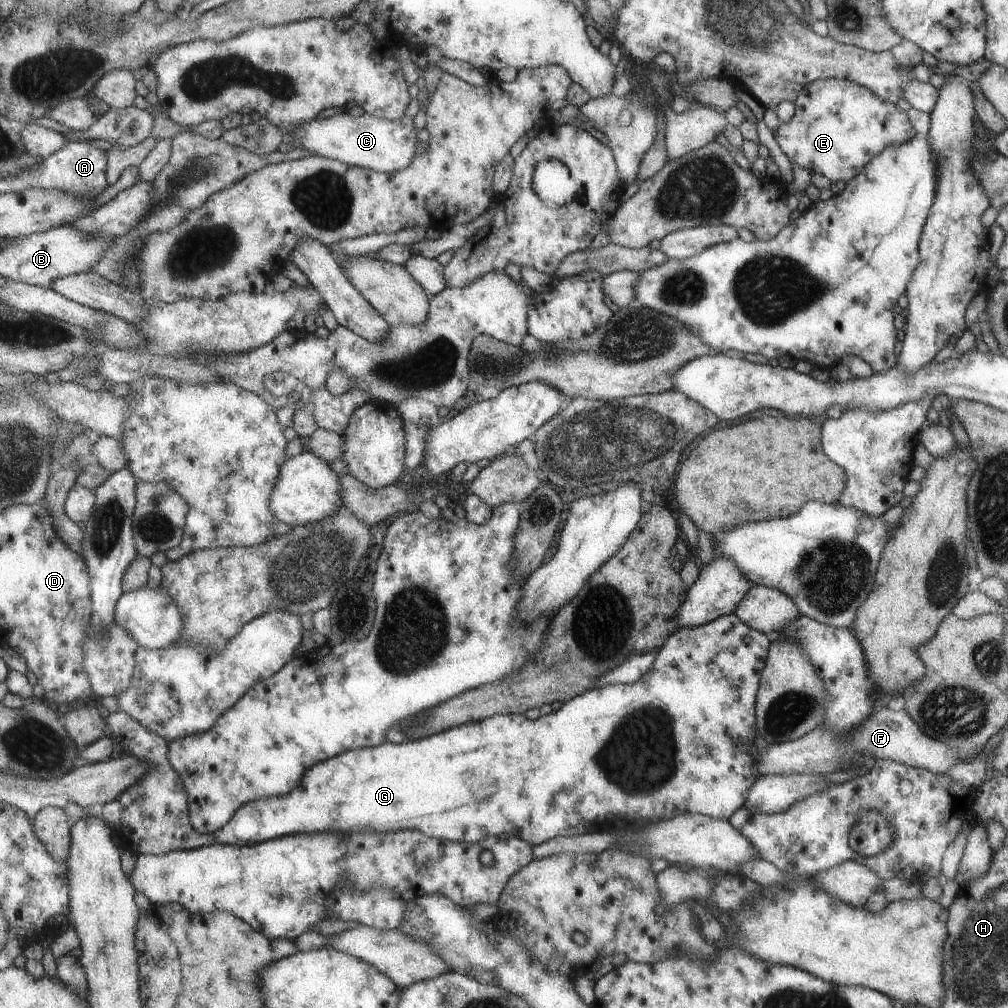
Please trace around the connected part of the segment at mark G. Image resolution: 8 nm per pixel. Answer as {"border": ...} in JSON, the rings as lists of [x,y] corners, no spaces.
{"border":[[[733,613],[715,618],[712,622],[703,626],[678,628],[668,638],[668,641],[660,647],[652,668],[639,681],[631,682],[631,684],[607,684],[607,686],[601,686],[601,688],[594,687],[571,697],[568,701],[561,703],[557,710],[552,710],[545,716],[539,715],[536,719],[528,719],[521,714],[493,715],[477,722],[460,724],[432,736],[421,737],[406,743],[391,744],[387,741],[376,747],[349,749],[336,757],[317,763],[309,769],[305,776],[301,778],[300,785],[296,786],[288,795],[259,799],[244,804],[236,812],[232,821],[224,826],[223,830],[208,835],[200,833],[193,826],[190,806],[188,805],[188,790],[181,775],[170,761],[169,742],[153,731],[148,731],[146,726],[143,726],[130,714],[119,710],[119,712],[111,713],[106,718],[110,734],[119,748],[119,752],[137,757],[138,761],[147,763],[150,770],[145,778],[141,779],[136,785],[128,788],[114,801],[103,805],[102,815],[113,828],[116,837],[121,841],[121,845],[128,845],[129,842],[135,843],[137,852],[146,855],[162,855],[171,851],[193,850],[217,843],[237,846],[256,845],[260,842],[294,834],[334,832],[348,835],[349,833],[363,831],[388,833],[391,831],[416,830],[439,840],[470,845],[495,835],[513,835],[530,845],[538,845],[554,836],[606,832],[611,829],[622,830],[627,826],[647,826],[651,822],[667,820],[667,818],[673,818],[677,814],[698,813],[710,818],[732,820],[737,813],[742,811],[742,806],[748,799],[748,791],[757,778],[757,768],[753,766],[753,760],[749,760],[747,750],[743,750],[745,748],[743,740],[755,738],[755,698],[770,642],[770,636],[752,629],[748,624],[741,623],[740,619]]]}

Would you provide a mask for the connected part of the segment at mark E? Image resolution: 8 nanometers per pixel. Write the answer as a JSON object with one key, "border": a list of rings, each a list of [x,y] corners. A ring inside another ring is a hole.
{"border":[[[825,78],[811,82],[797,94],[793,105],[795,108],[793,116],[788,122],[779,121],[777,129],[773,131],[773,138],[791,163],[808,170],[809,173],[821,174],[831,183],[837,180],[847,183],[860,174],[864,167],[888,146],[909,142],[911,138],[917,136],[905,112],[897,110],[895,105],[889,102],[881,102],[867,88],[847,80]]]}

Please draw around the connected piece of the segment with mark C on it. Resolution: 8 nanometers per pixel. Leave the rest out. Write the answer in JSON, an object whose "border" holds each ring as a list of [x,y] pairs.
{"border":[[[346,112],[327,119],[318,118],[286,133],[286,141],[292,138],[309,154],[340,160],[341,162],[373,169],[384,173],[396,173],[406,169],[420,154],[417,147],[417,128],[413,119],[404,116],[397,121],[382,119],[365,112],[353,117]]]}

